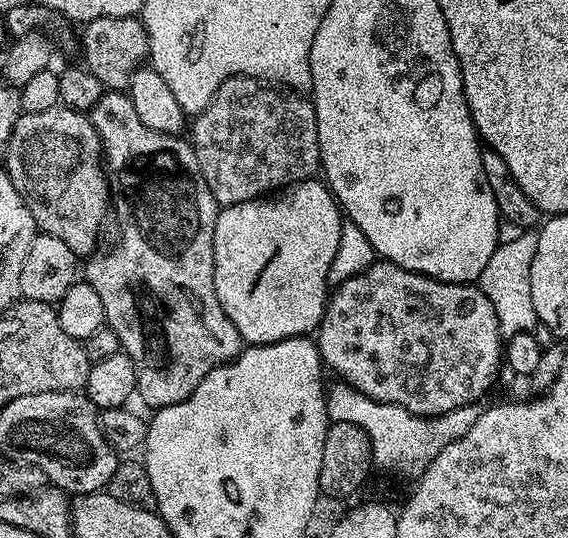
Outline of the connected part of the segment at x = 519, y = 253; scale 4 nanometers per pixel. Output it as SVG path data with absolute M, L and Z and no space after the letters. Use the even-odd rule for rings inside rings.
M518 232L515 238L499 241L498 247L492 252L492 260L484 264L484 272L480 272L477 286L492 300L492 308L496 308L496 320L502 329L503 339L510 339L514 334L525 334L533 331L534 327L539 325L536 316L536 308L532 308L532 259L536 257L536 244L538 243L537 233Z

